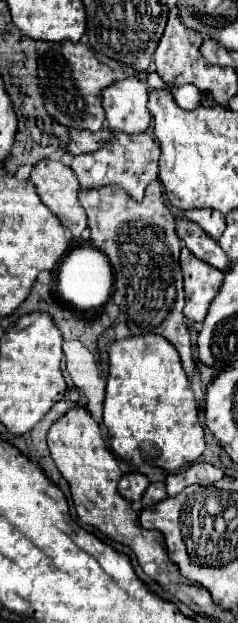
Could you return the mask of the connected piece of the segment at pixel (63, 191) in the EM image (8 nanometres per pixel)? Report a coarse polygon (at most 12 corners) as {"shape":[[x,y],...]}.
{"shape":[[43,159],[31,183],[73,237],[87,217],[71,167]]}

